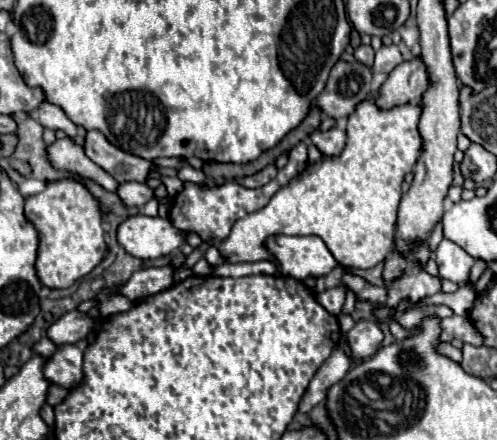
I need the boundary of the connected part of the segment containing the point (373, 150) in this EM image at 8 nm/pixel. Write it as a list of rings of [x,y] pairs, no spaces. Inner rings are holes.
[[[374,100],[360,102],[356,106],[356,112],[348,116],[348,142],[346,148],[340,156],[322,156],[318,162],[308,164],[302,174],[298,174],[290,184],[280,188],[270,202],[258,210],[248,214],[246,218],[238,220],[232,226],[232,232],[226,240],[218,244],[218,250],[226,262],[258,262],[258,260],[270,260],[278,262],[274,254],[266,248],[266,238],[268,236],[320,236],[328,250],[336,256],[338,264],[346,268],[374,268],[380,264],[386,254],[394,246],[394,236],[396,236],[396,220],[398,220],[398,206],[400,206],[400,184],[404,180],[404,174],[408,174],[418,160],[420,154],[420,134],[418,134],[418,118],[420,118],[420,106],[404,104],[396,106],[392,110],[380,110],[376,108]]]

